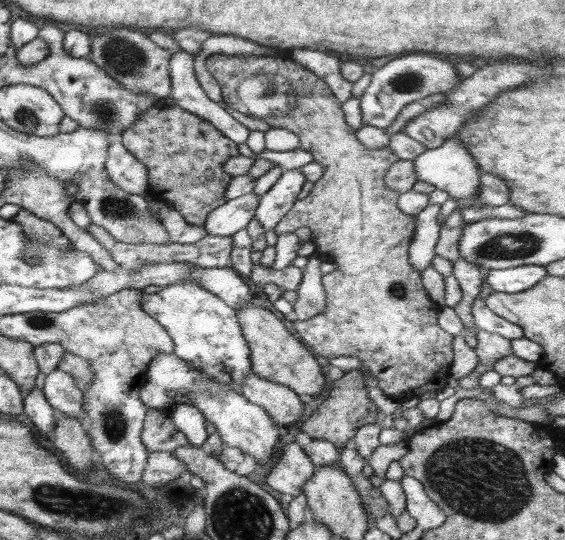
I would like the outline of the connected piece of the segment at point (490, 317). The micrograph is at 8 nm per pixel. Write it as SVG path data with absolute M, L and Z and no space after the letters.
M476 299L471 306L471 313L474 322L479 329L491 332L492 334L500 334L504 338L513 341L515 338L523 337L523 330L520 326L512 324L509 320L494 314L487 307L484 299Z

